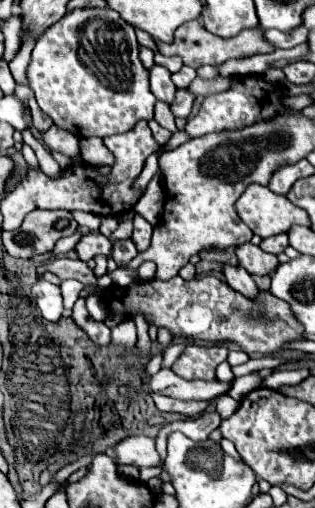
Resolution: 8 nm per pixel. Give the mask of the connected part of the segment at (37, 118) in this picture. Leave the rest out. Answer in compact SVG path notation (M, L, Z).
M33 94L29 96L27 104L29 104L29 108L31 108L33 126L35 126L39 132L47 132L47 130L53 126L53 120L51 120L47 114L43 114L43 110L37 106L37 102L35 102L35 96L33 96Z

